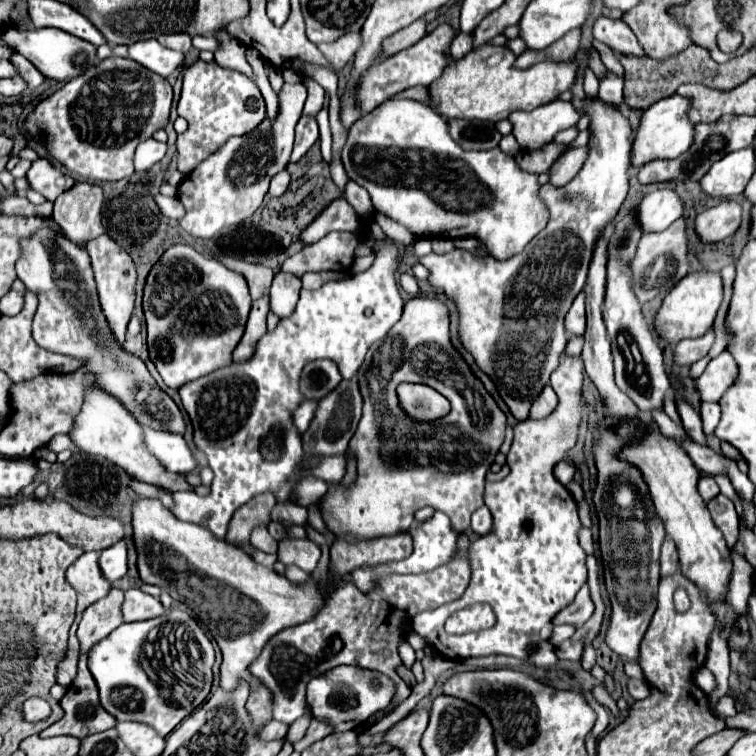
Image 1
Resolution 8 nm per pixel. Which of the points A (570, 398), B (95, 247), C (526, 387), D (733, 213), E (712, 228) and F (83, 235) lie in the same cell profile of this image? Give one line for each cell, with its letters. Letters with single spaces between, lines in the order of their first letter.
A
B
C
D E
F

